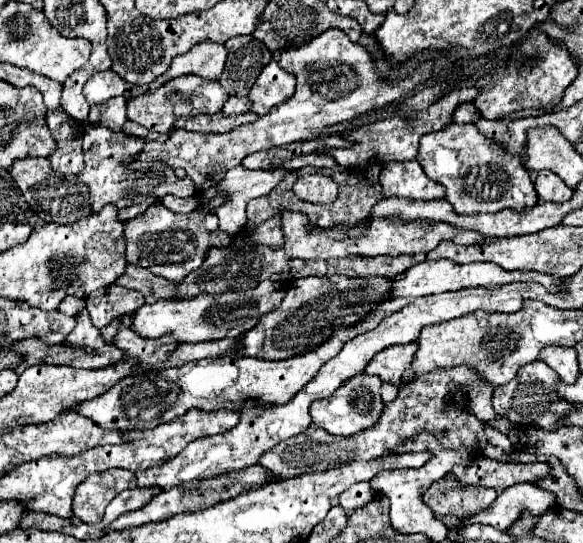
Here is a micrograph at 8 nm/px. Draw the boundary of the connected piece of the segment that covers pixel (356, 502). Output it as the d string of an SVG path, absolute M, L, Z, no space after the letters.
M360 482L360 484L354 484L352 488L348 488L342 496L340 496L340 506L348 512L356 510L356 508L362 508L368 504L368 500L372 500L376 496L376 492L370 488L368 482Z

